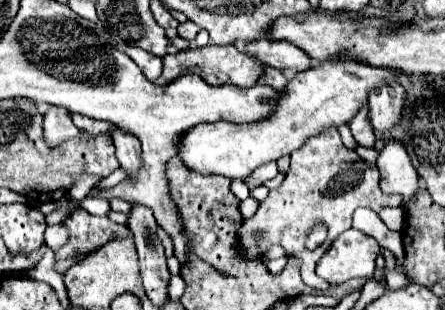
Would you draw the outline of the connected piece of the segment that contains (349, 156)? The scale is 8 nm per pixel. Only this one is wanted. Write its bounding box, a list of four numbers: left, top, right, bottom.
[240,127,400,265]

